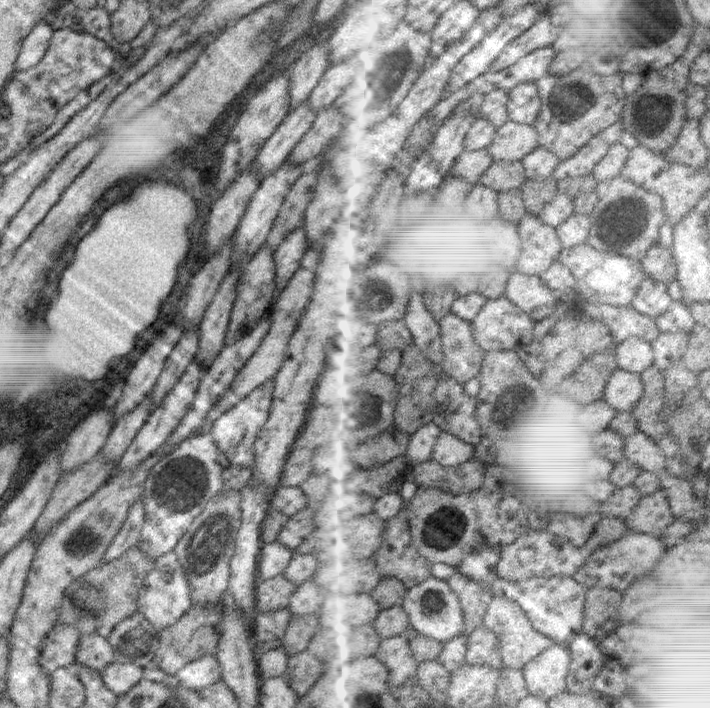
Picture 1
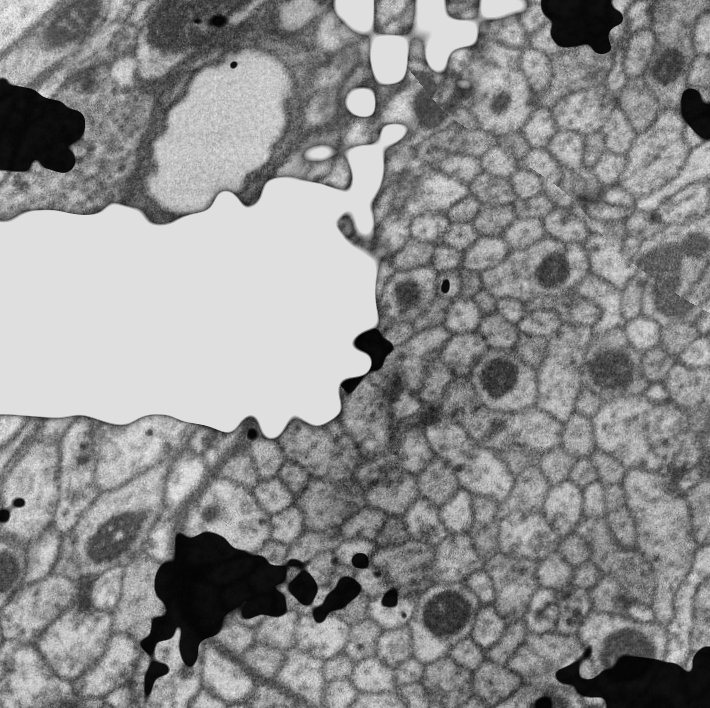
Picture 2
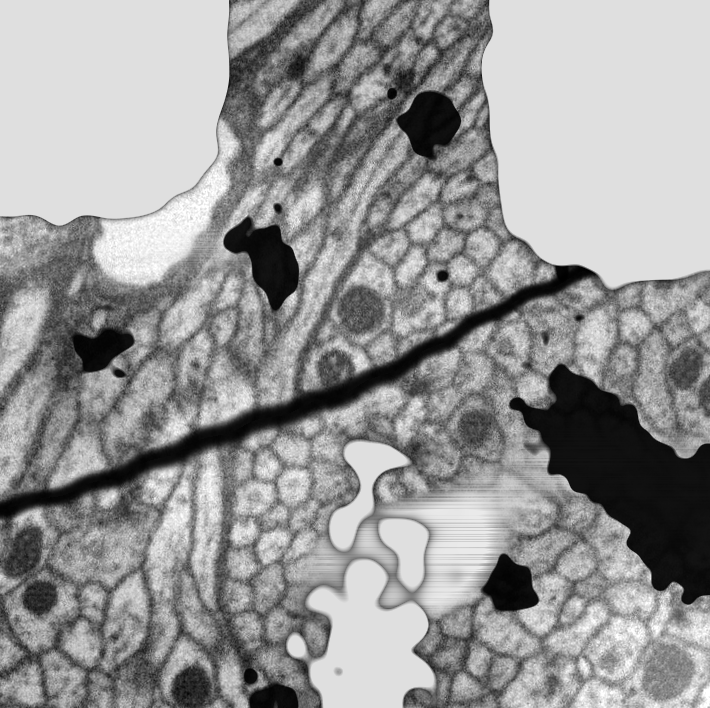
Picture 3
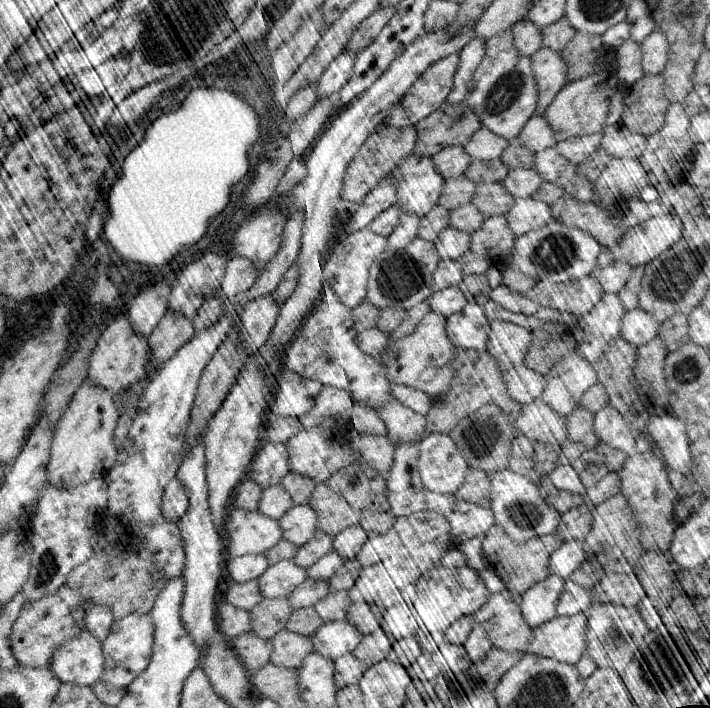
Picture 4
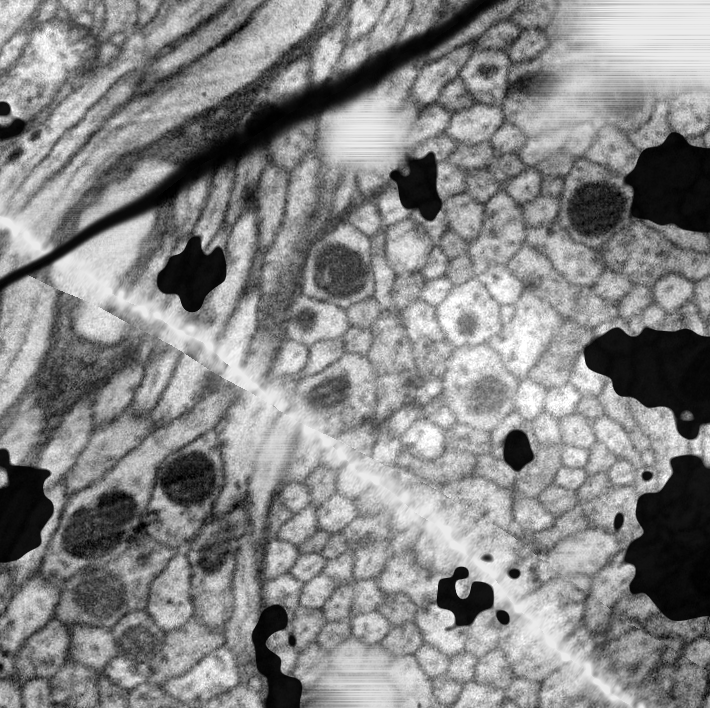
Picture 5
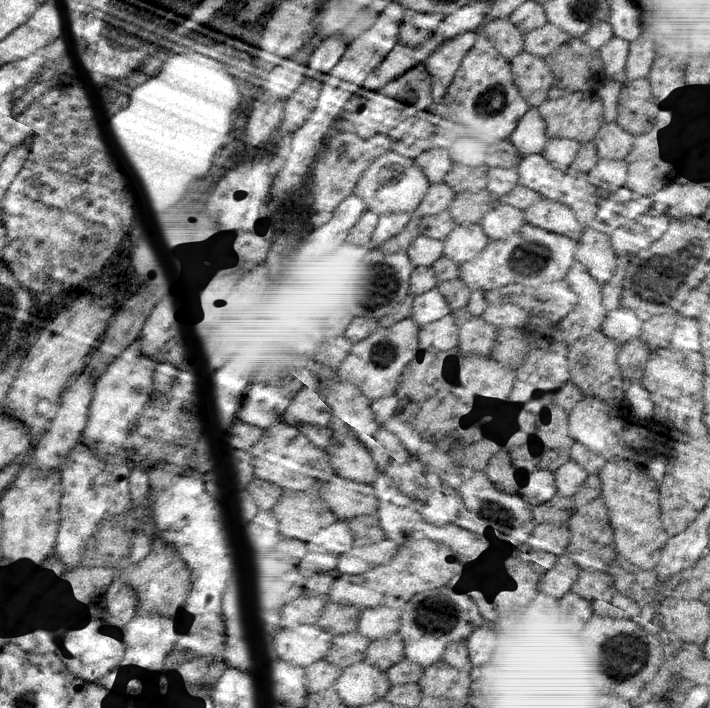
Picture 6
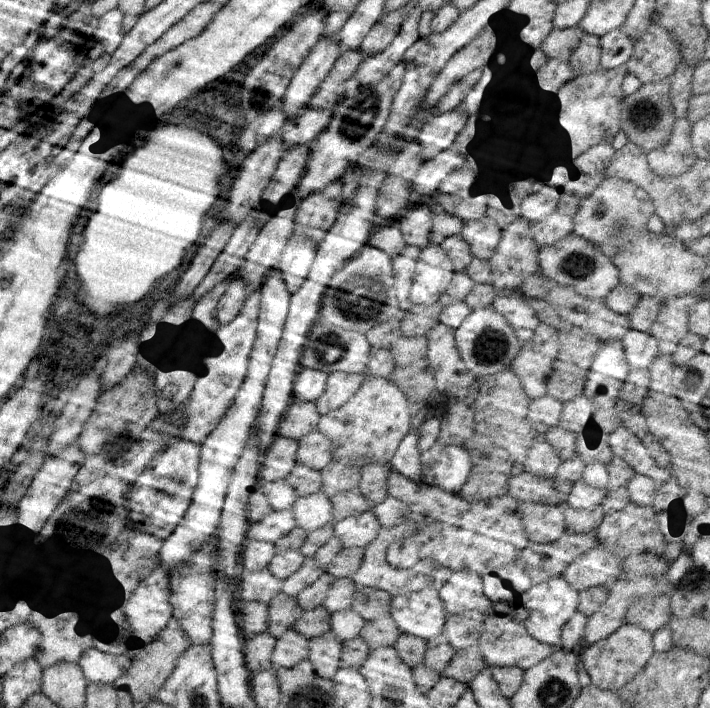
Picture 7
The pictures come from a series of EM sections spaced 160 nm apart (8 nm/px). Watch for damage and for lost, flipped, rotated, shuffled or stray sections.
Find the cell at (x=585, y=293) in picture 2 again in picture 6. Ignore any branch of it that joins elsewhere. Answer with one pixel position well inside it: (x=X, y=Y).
(x=586, y=320)

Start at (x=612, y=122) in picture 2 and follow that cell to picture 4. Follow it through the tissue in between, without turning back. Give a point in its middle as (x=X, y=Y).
(x=620, y=141)

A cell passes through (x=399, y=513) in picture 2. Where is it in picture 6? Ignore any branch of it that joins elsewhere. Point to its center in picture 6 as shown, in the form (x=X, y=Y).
(x=349, y=499)

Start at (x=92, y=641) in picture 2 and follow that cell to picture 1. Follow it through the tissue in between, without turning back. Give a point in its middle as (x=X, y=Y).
(x=120, y=679)

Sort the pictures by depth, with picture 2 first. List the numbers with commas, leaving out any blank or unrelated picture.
2, 6, 4, 3, 7, 5, 1

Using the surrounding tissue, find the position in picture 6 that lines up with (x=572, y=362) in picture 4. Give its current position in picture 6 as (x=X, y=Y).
(x=554, y=369)

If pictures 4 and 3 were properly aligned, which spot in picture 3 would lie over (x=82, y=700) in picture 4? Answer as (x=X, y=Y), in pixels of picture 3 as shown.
(x=73, y=675)

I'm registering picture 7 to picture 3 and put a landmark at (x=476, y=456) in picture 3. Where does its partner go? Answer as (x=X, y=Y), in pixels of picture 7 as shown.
(x=483, y=474)

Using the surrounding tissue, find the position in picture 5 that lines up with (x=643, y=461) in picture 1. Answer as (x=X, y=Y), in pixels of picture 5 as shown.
(x=621, y=451)

